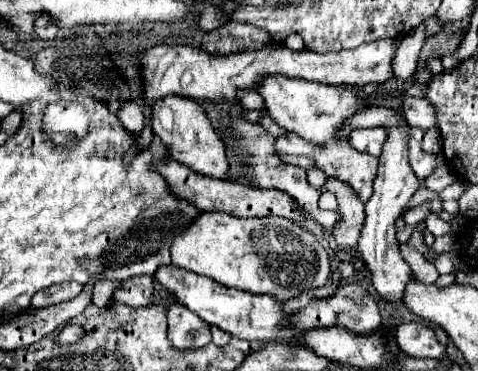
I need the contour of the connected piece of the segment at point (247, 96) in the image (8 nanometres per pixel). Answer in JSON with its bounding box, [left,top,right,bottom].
[239,91,265,109]

